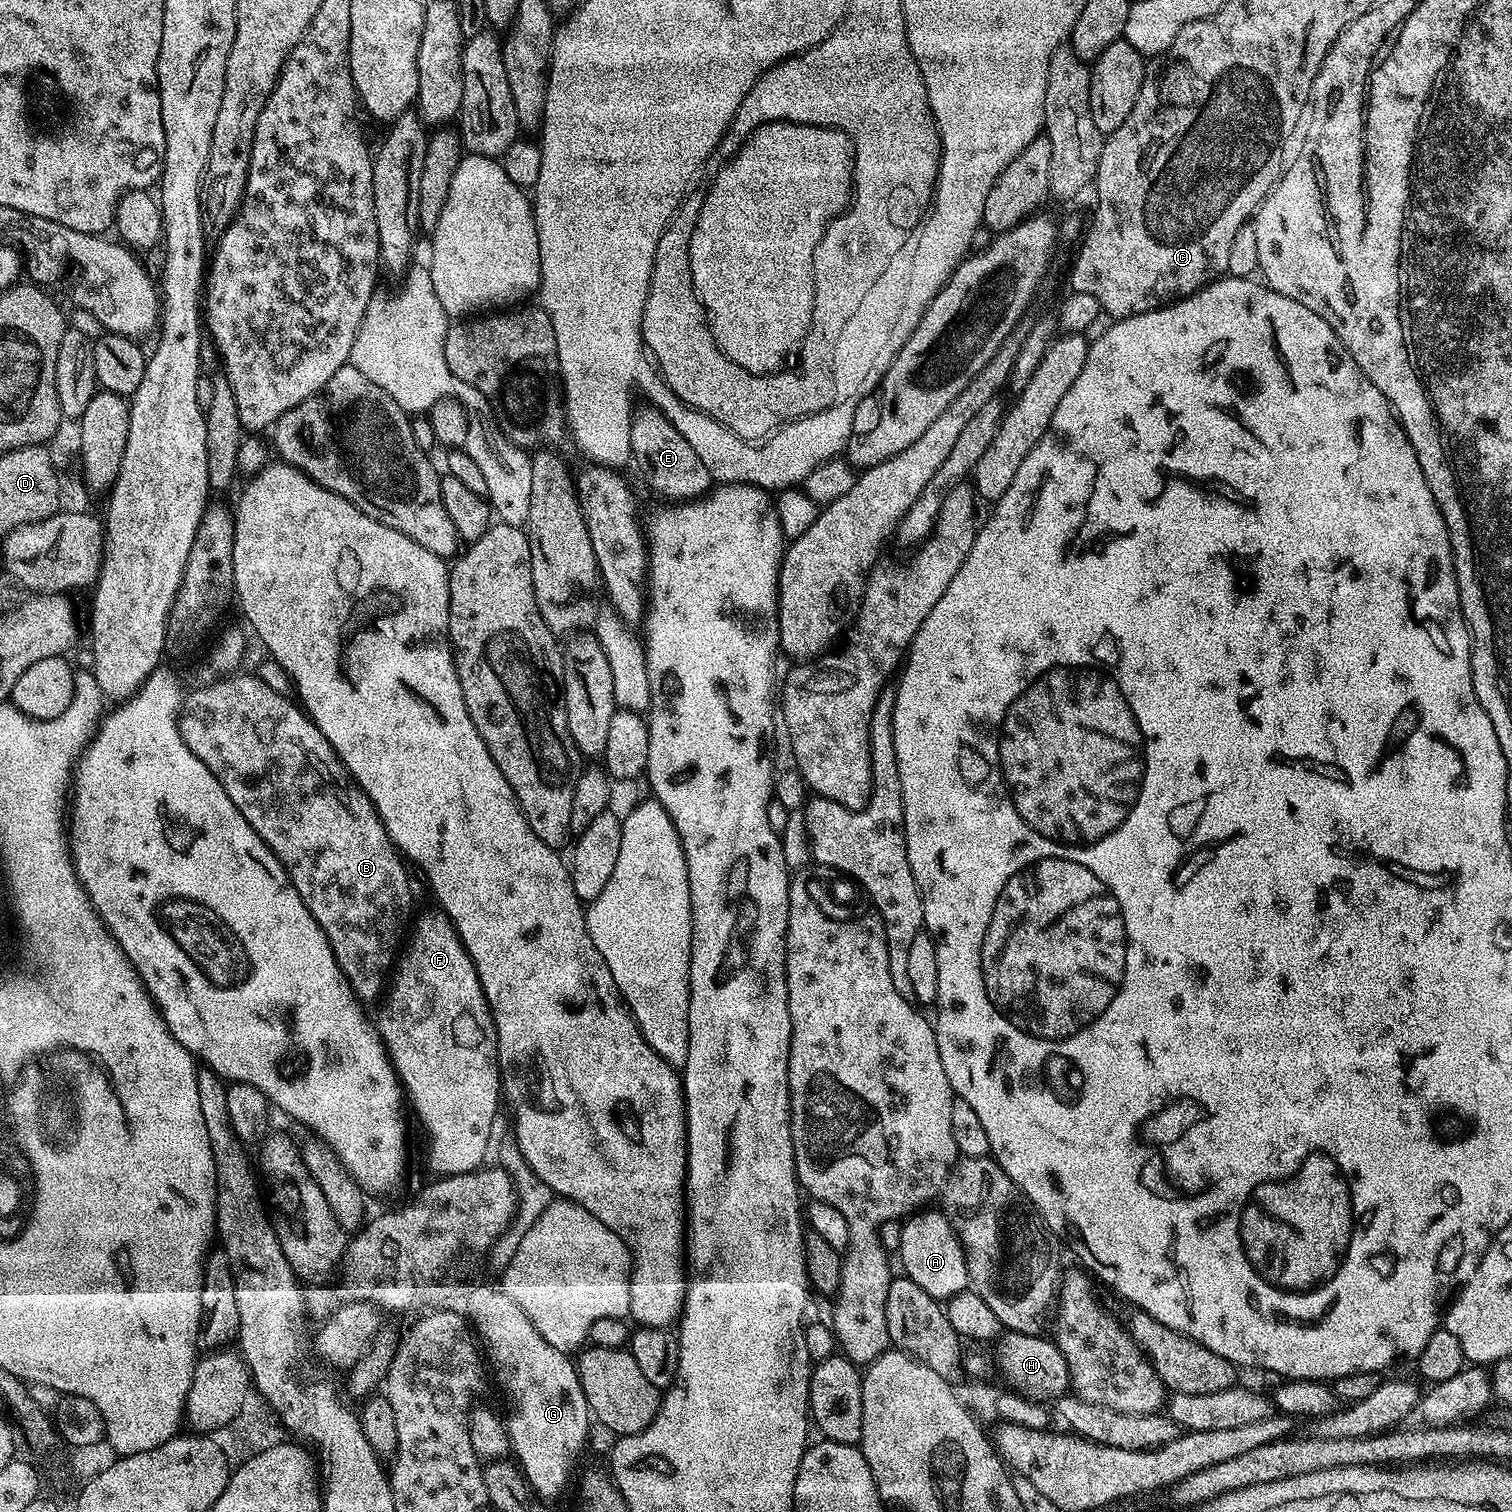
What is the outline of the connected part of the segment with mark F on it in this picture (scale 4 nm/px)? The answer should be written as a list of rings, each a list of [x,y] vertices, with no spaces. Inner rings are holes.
[[[442,910],[435,911],[422,913],[417,918],[416,925],[412,928],[412,933],[410,933],[411,928],[407,933],[406,943],[395,961],[394,971],[390,976],[390,987],[386,992],[388,1005],[384,1008],[385,1020],[379,1021],[378,1028],[382,1033],[382,1039],[388,1054],[392,1057],[392,1065],[400,1078],[400,1083],[407,1099],[410,1101],[410,1106],[411,1108],[413,1106],[416,1110],[417,1116],[424,1123],[425,1130],[428,1131],[428,1162],[433,1170],[436,1171],[436,1174],[445,1177],[457,1176],[463,1172],[475,1172],[485,1163],[484,1155],[488,1152],[488,1139],[492,1136],[492,1123],[496,1120],[496,1111],[499,1110],[500,1104],[502,1105],[502,1085],[500,1082],[500,1063],[496,1057],[496,1031],[492,1021],[492,1011],[489,1010],[488,1003],[484,997],[482,982],[478,982],[478,974],[474,970],[474,962],[470,958],[468,951],[464,949],[464,943],[460,941],[460,935],[457,934],[455,926],[452,925],[451,918]]]

